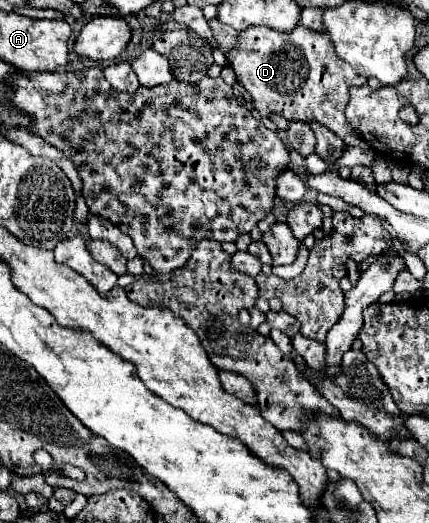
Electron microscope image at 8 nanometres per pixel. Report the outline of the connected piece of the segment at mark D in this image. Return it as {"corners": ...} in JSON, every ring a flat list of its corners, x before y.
{"corners":[[252,26,240,34,240,44,232,52,228,52,226,58,230,68,236,72,236,80,240,80,240,84,252,96,252,104,260,112,260,116,280,114,290,122,316,120,320,124,326,124,334,134,338,134,346,146,358,146,362,142,362,138,352,132,352,128,348,128,344,110,348,104,348,88,366,84,366,78,356,74,344,60,340,60,340,56,336,56,332,44,328,44,328,36,312,32,304,26,296,26,292,32,278,32,264,26]]}

